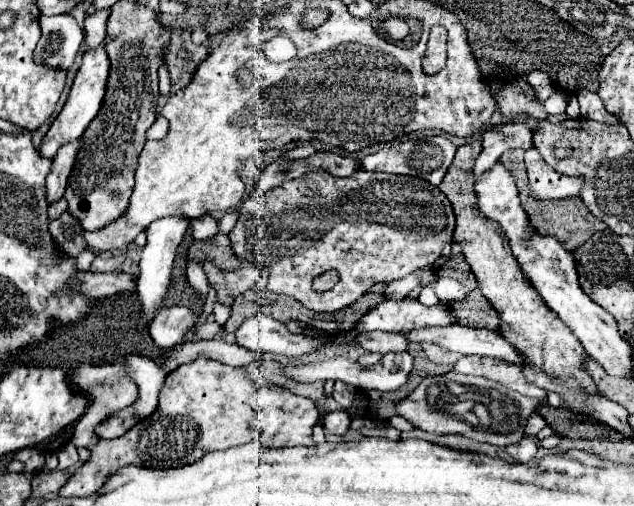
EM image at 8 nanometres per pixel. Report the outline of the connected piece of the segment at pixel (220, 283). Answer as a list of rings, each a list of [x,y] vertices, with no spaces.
[[[209,259],[209,261],[201,261],[201,267],[203,267],[209,283],[215,287],[217,299],[225,307],[231,307],[237,295],[251,289],[257,283],[259,273],[261,273],[261,269],[255,263],[237,269],[237,271],[221,271]]]

